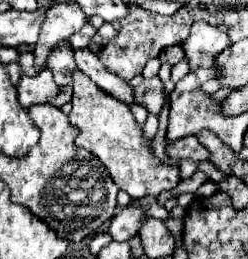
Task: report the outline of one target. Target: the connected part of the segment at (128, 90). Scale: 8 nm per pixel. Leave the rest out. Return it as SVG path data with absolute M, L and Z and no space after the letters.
M75 49L75 59L77 59L79 69L81 69L95 85L99 85L103 91L111 93L113 97L121 99L121 101L127 103L127 105L135 103L133 87L129 85L129 81L121 79L117 73L113 73L109 67L105 67L89 49Z

